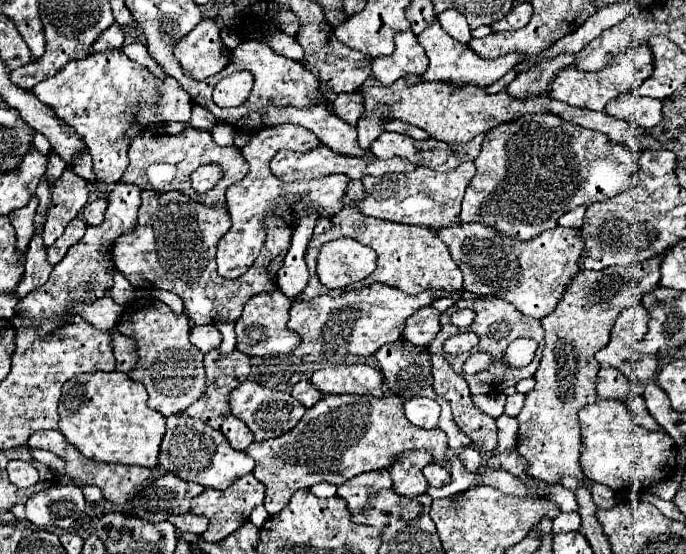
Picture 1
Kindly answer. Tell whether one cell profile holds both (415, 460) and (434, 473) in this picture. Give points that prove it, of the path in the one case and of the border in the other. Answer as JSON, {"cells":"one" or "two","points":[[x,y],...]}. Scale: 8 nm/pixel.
{"cells":"two","points":[[430,485],[428,484],[427,479],[425,479],[425,476],[423,475],[423,469],[427,465],[430,465],[432,462]]}

